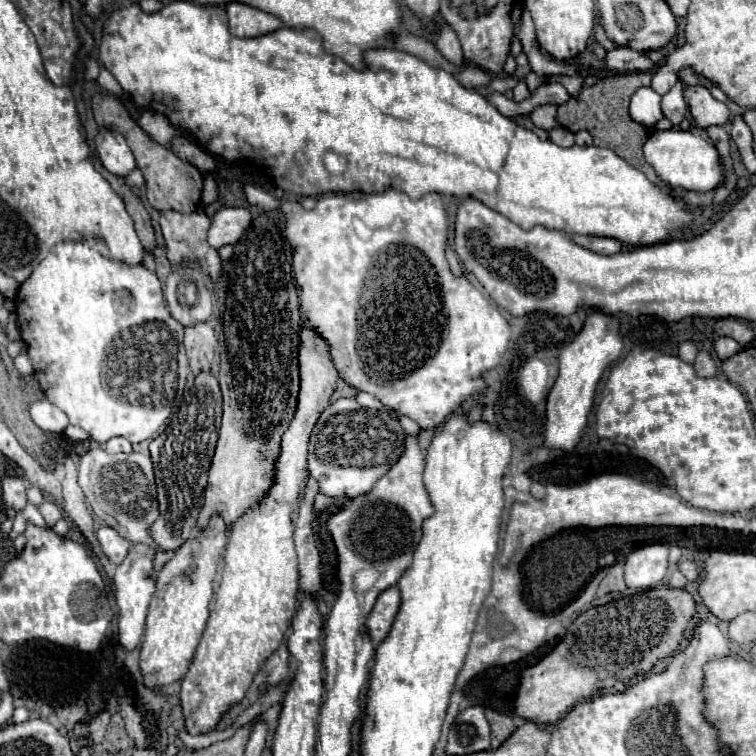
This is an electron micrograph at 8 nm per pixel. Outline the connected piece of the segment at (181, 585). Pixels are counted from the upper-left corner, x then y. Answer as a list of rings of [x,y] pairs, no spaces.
[[[212,515],[210,523],[202,531],[198,531],[194,539],[188,539],[186,543],[182,543],[182,547],[178,547],[178,551],[174,553],[174,559],[170,559],[170,563],[166,563],[156,577],[156,593],[150,603],[150,611],[146,617],[144,641],[140,647],[140,667],[142,667],[142,673],[150,687],[162,687],[162,685],[180,681],[192,663],[194,651],[198,647],[198,641],[200,641],[202,631],[208,621],[214,587],[216,587],[216,581],[220,575],[222,557],[224,557],[226,543],[228,543],[226,533],[228,533],[228,525],[224,523],[224,519],[220,515]]]

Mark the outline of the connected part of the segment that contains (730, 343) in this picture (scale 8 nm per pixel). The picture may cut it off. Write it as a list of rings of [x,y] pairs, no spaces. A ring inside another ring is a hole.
[[[718,337],[716,343],[714,343],[714,349],[720,359],[726,359],[726,357],[738,353],[738,351],[742,349],[742,345],[738,345],[738,343],[736,343],[734,339],[730,339],[730,337]]]

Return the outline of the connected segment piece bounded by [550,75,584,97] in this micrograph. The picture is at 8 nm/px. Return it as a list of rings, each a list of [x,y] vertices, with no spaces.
[[[552,75],[550,81],[562,83],[572,97],[576,97],[584,89],[584,79],[580,75],[574,75],[574,77],[568,77],[568,75]]]

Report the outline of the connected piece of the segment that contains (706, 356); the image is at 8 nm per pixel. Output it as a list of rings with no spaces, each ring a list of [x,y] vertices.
[[[706,351],[698,353],[698,357],[694,361],[694,367],[696,367],[700,377],[712,377],[712,375],[716,375],[716,369],[718,369],[716,359],[710,353],[706,353]]]

